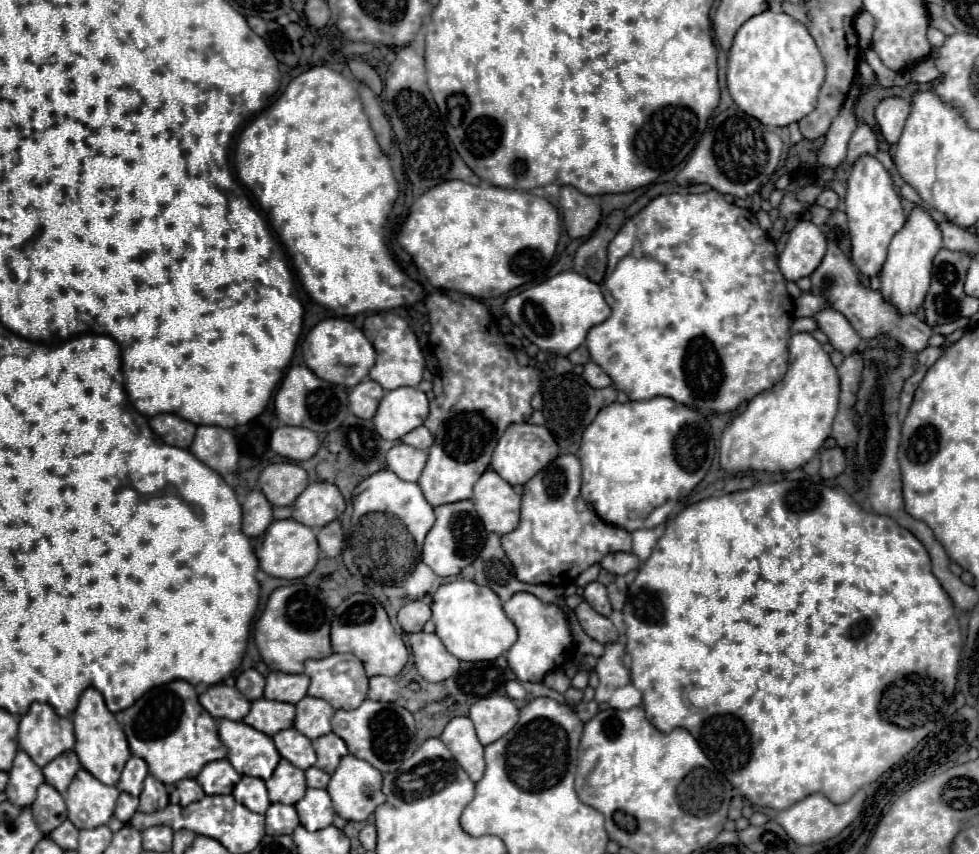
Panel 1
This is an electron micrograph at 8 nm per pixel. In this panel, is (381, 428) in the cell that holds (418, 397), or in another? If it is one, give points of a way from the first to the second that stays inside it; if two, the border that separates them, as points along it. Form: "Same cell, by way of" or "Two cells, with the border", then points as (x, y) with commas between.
Same cell, by way of (388, 421)

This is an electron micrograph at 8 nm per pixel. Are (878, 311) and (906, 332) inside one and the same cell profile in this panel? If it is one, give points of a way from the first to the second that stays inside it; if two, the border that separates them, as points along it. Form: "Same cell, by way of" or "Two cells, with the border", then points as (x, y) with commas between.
Same cell, by way of (894, 321)

